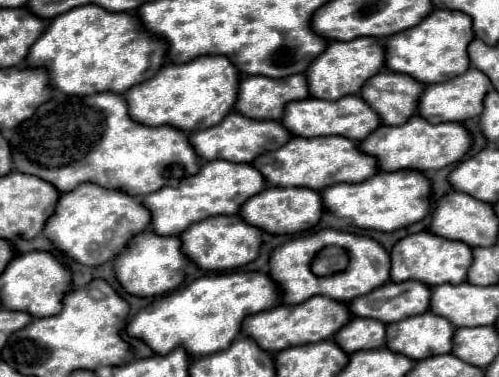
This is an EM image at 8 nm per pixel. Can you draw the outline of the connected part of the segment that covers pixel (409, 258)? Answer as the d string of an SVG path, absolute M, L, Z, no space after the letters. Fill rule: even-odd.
M418 232L402 238L392 248L390 256L392 256L392 270L390 270L392 282L420 280L428 286L466 282L466 268L470 268L470 260L474 258L472 248L468 244L446 240L442 236L434 236L432 232Z

